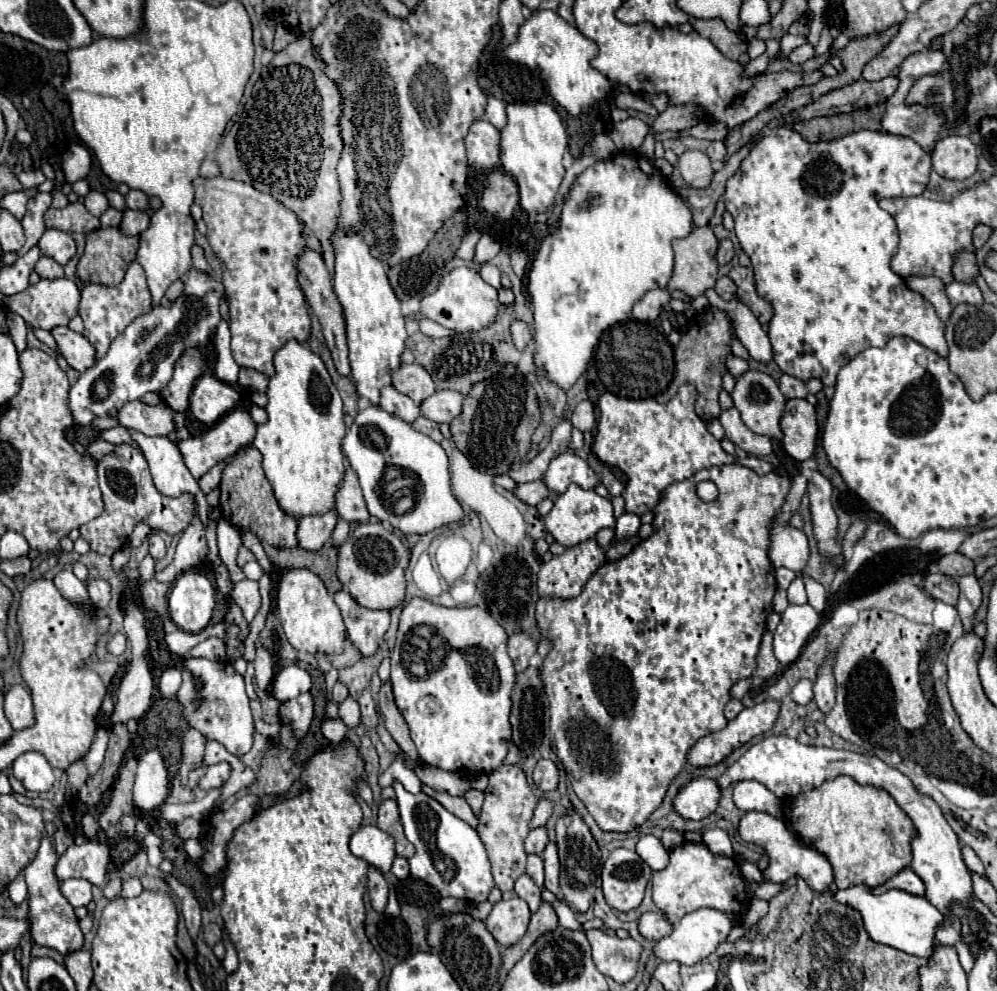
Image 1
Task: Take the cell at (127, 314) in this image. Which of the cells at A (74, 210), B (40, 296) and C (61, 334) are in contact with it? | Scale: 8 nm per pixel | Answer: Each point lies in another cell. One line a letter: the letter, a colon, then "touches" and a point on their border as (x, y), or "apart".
A: apart
B: touches (80, 301)
C: touches (91, 345)

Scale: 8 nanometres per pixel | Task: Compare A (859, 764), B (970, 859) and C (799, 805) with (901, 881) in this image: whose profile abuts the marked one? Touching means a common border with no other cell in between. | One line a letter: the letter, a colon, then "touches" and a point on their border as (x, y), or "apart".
A: touches (919, 878)
B: apart
C: touches (891, 877)

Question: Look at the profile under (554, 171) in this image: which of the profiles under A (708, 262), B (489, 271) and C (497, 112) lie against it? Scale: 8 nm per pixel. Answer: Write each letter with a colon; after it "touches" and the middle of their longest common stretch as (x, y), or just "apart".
A: apart
B: apart
C: touches (505, 117)

